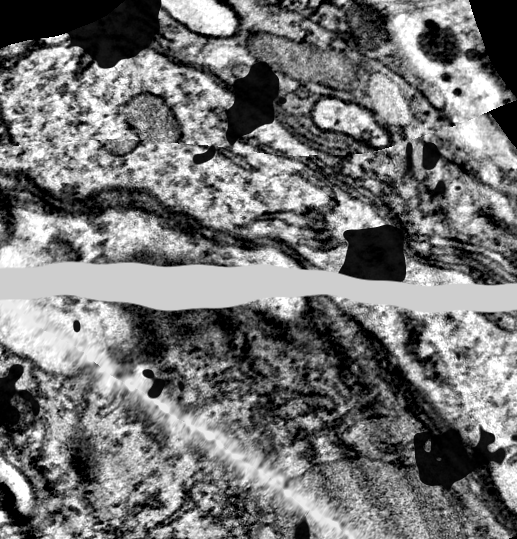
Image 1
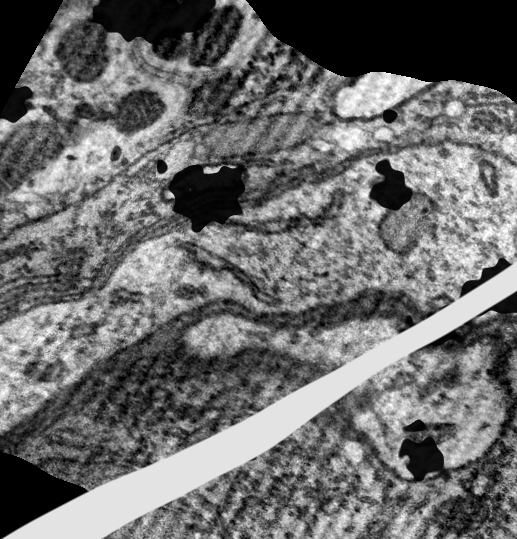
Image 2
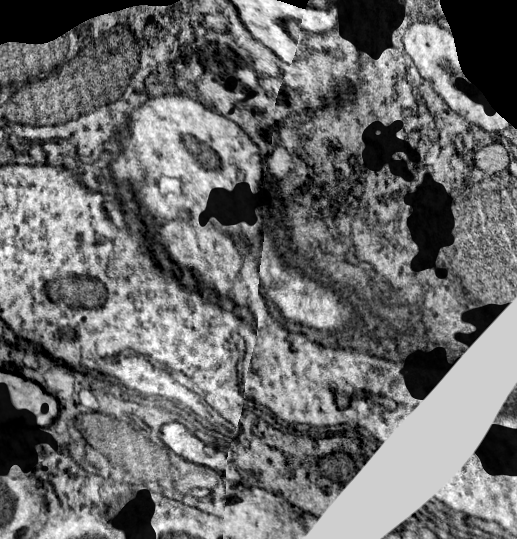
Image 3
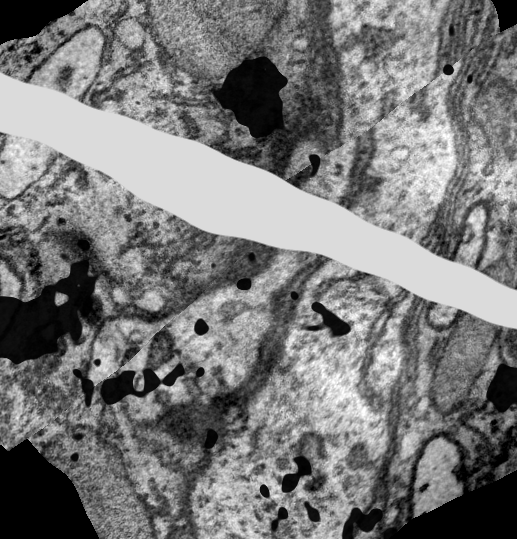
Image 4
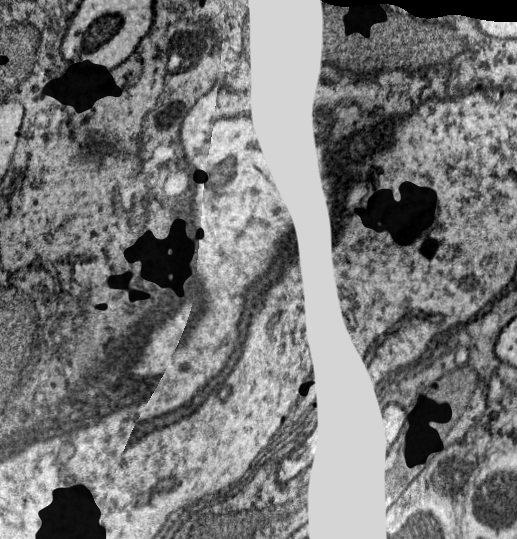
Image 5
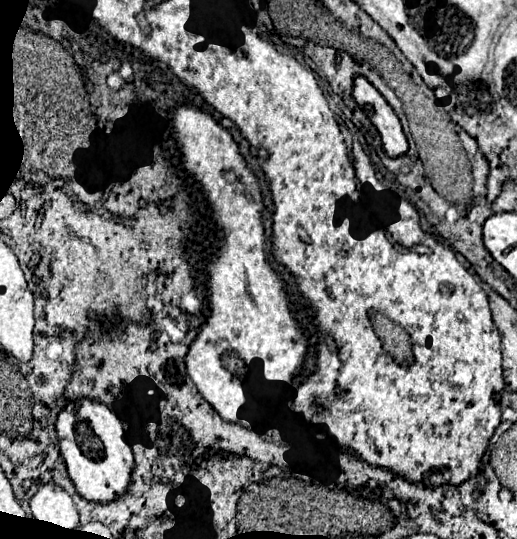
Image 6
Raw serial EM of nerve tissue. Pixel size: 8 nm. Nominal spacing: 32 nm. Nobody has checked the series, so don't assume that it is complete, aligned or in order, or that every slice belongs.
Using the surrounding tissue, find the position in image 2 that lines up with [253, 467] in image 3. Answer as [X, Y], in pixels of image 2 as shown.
[127, 189]

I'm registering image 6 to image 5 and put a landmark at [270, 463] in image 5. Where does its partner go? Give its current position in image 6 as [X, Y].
[343, 94]

